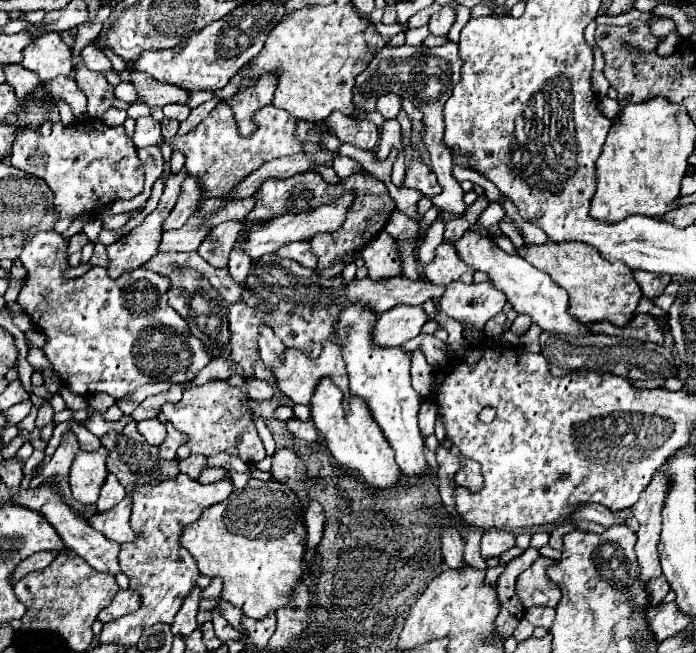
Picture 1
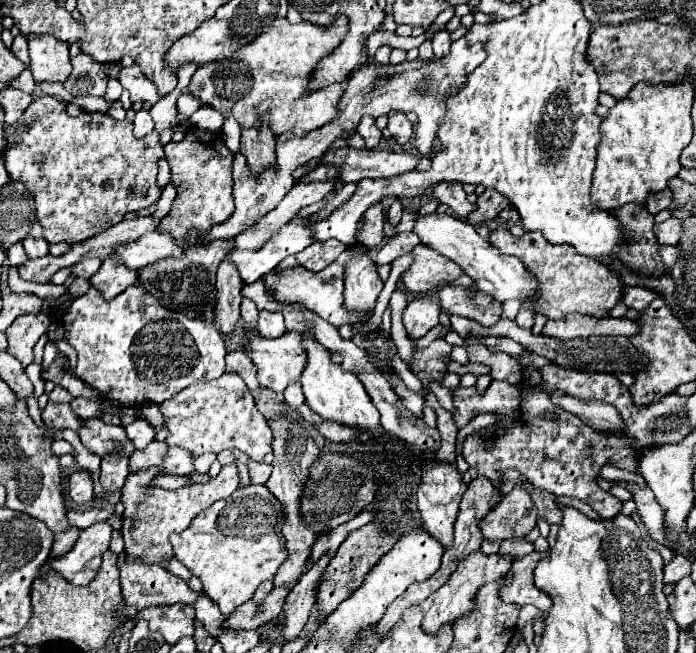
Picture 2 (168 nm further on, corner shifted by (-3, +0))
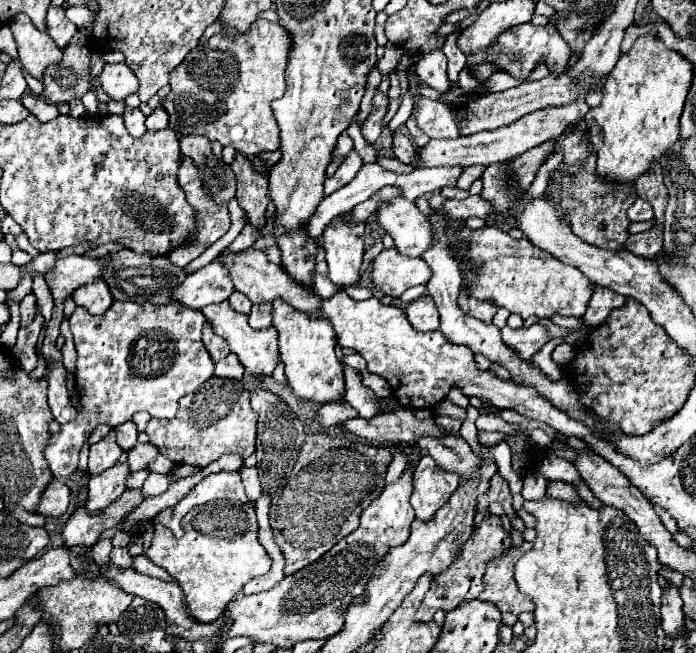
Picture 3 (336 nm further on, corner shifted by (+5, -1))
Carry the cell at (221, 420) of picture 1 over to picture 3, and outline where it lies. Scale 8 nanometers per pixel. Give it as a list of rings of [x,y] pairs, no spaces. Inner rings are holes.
[[[211,377],[207,383],[203,383],[199,387],[199,391],[185,395],[179,401],[179,411],[173,419],[155,419],[153,417],[147,423],[145,433],[149,435],[149,443],[157,445],[159,451],[165,457],[169,457],[173,463],[207,467],[209,463],[217,461],[221,455],[235,453],[241,459],[247,459],[249,455],[253,455],[255,453],[255,437],[257,437],[257,419],[255,419],[255,413],[251,411],[251,405],[249,405],[249,391],[245,391],[239,381]]]

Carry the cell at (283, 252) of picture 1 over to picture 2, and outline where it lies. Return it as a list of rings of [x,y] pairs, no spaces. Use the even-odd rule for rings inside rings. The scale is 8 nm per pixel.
[[[335,240],[313,242],[311,246],[307,246],[305,250],[301,250],[297,254],[297,260],[303,268],[307,268],[311,272],[319,272],[319,270],[327,268],[331,262],[335,262],[335,258],[339,258],[339,254],[343,250],[345,250],[345,246]]]

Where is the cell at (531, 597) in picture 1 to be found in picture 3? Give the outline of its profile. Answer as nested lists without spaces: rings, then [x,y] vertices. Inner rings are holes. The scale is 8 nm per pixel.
[[[523,543],[521,547],[513,547],[507,553],[495,557],[487,565],[485,589],[479,595],[481,601],[495,603],[503,613],[511,611],[511,613],[519,615],[523,611],[529,611],[529,613],[533,611],[533,601],[519,593],[519,587],[513,577],[513,569],[515,569],[515,563],[519,561],[519,555],[525,555],[531,547],[533,547],[531,543]]]

